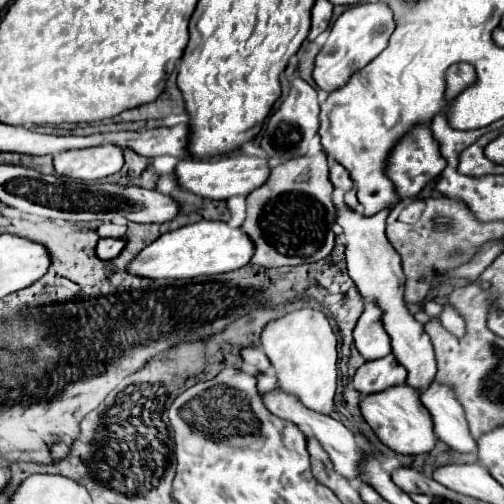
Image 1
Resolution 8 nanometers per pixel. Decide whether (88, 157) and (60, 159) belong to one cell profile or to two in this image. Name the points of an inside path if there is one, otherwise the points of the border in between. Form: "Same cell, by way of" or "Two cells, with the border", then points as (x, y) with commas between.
Same cell, by way of (74, 155)

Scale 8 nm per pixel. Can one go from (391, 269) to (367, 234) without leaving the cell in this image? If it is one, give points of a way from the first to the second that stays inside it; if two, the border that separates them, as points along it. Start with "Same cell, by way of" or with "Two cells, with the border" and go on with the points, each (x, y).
Same cell, by way of (375, 255)

